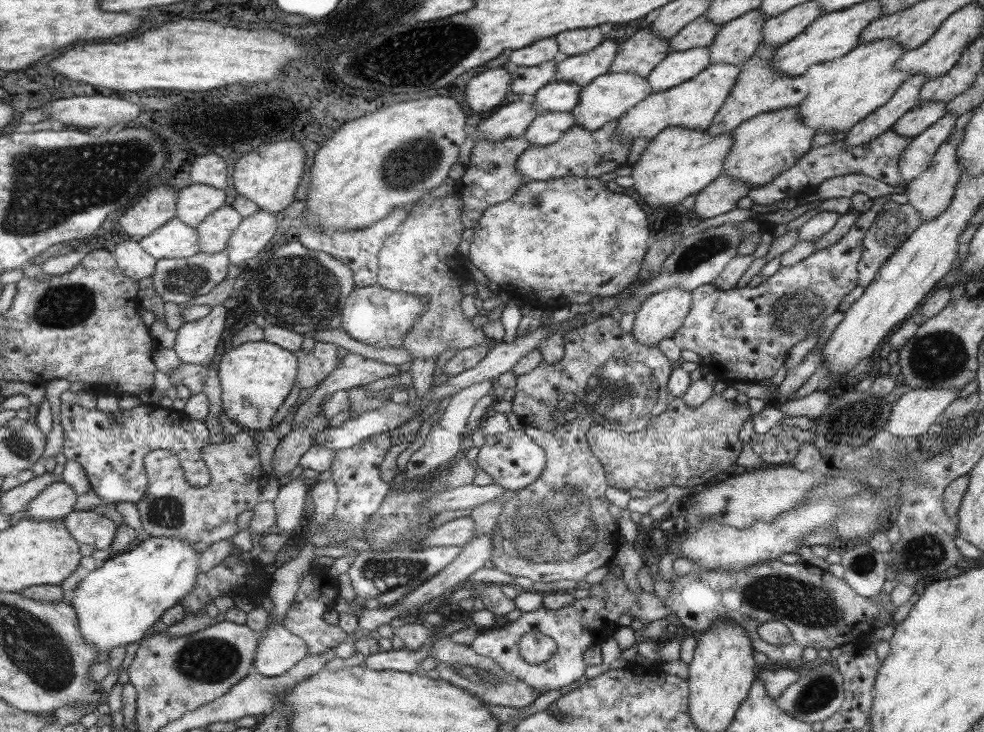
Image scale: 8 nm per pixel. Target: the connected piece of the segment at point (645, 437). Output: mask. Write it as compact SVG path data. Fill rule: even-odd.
M721 393L698 408L690 408L683 397L678 397L641 430L623 433L593 424L588 432L598 460L606 464L610 485L617 490L637 488L652 493L669 486L690 489L713 482L732 469L742 450L740 431L750 415L749 404L727 400Z

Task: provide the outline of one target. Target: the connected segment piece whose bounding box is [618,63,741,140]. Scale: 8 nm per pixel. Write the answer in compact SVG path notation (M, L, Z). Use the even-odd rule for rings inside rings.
M710 64L701 74L692 80L678 84L664 92L654 92L646 97L636 107L632 107L618 119L618 136L636 140L636 138L653 139L660 131L672 126L684 126L690 130L704 130L712 125L718 111L725 106L730 91L740 78L741 69L732 64Z

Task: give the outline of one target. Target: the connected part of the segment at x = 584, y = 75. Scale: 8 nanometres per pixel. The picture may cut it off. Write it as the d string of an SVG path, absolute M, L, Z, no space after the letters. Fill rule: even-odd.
M606 38L600 46L590 52L576 56L558 57L554 81L576 82L585 87L599 76L609 73L610 67L617 60L619 44Z

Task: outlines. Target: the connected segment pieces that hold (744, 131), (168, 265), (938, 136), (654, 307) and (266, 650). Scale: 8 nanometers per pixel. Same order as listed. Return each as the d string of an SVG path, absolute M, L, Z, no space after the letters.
M800 106L782 108L774 112L764 112L741 123L740 127L731 132L734 136L734 146L730 147L730 155L726 157L723 174L728 174L728 178L732 180L750 184L751 188L758 188L773 182L784 169L792 168L812 150L812 139L818 133L818 130L810 129L804 124L798 111Z
M225 251L216 254L200 252L188 258L161 258L155 265L152 274L154 288L165 302L182 305L196 296L208 294L228 275L229 258Z
M946 114L936 124L928 127L921 135L915 136L901 161L901 174L904 182L910 182L920 176L932 162L938 147L947 141L955 129L958 116Z
M668 288L667 290L656 292L656 294L652 294L652 296L643 301L636 310L636 319L631 334L640 345L658 346L663 339L672 339L677 335L692 308L693 296L690 291L684 291L680 288Z
M269 621L262 642L257 645L254 671L267 678L283 676L307 656L304 639L288 631L282 622Z

